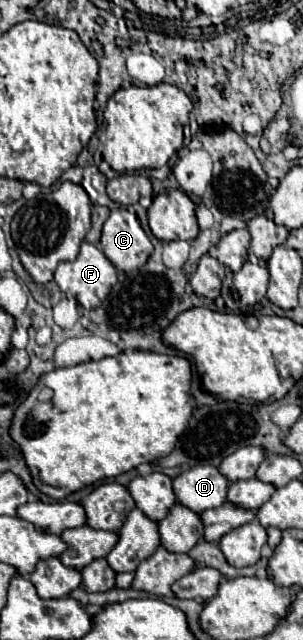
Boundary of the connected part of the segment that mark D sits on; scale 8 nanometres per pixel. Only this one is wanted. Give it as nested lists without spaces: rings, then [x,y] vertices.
[[[209,464],[193,466],[173,482],[177,502],[195,512],[223,506],[227,502],[227,488],[229,480],[219,472],[217,466]]]

